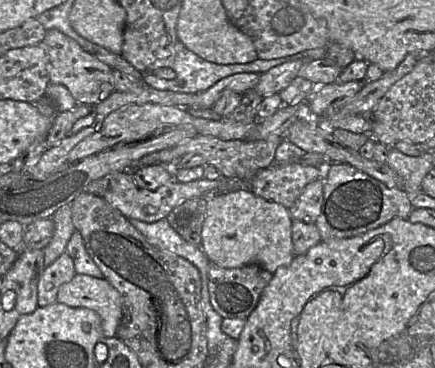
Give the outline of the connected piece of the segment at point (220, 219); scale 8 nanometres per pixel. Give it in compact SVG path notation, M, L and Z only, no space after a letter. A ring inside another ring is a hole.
M249 189L211 195L207 199L200 247L210 263L220 267L237 268L245 265L259 265L273 274L279 267L290 264L295 256L292 245L292 221L288 208L255 195Z

